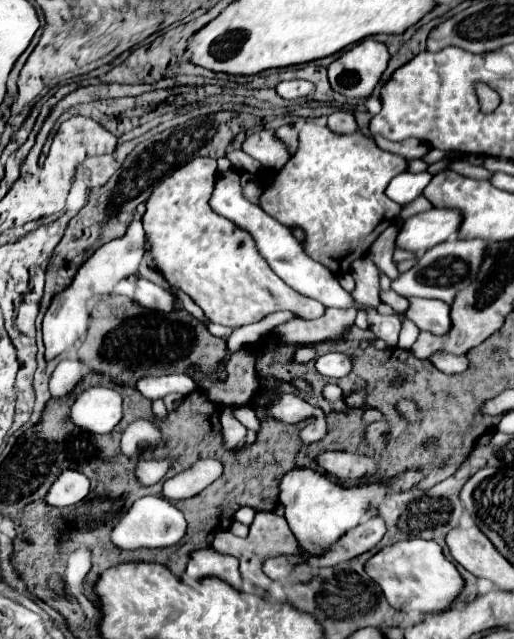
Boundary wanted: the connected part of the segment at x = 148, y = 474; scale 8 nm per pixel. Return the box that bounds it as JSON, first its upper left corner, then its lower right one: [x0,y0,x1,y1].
[134,458,174,486]

